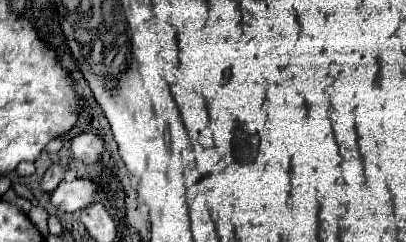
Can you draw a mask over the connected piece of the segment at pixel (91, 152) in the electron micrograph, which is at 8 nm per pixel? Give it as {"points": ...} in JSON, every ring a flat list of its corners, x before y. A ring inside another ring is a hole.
{"points":[[80,134,72,140,72,152,78,160,82,160,84,164,94,164,102,158,104,152,104,140,96,134]]}

